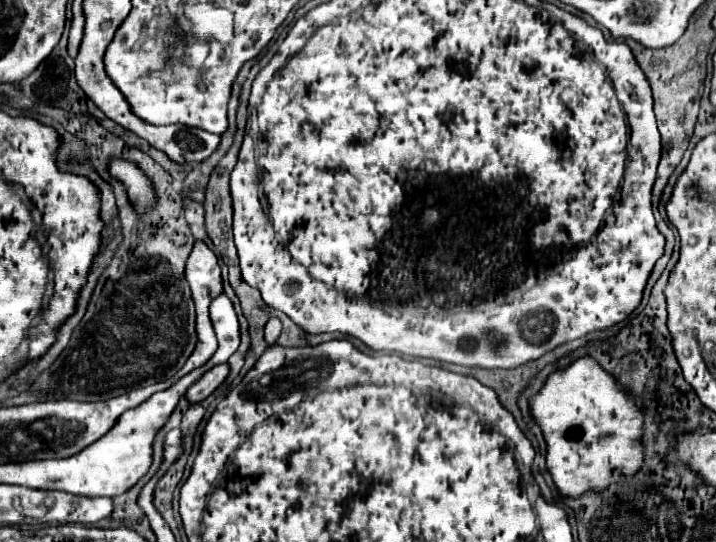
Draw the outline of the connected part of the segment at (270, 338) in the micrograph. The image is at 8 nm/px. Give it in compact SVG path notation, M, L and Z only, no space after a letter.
M272 317L264 327L264 339L268 345L276 345L278 335L280 335L280 321L276 317Z

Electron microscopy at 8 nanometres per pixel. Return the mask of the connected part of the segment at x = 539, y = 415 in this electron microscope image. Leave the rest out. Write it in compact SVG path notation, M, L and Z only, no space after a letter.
M582 357L574 361L566 371L552 373L546 385L540 389L540 393L532 397L530 409L534 419L542 427L548 445L546 465L560 493L582 495L588 489L602 491L606 485L610 485L614 467L620 467L624 475L632 475L642 467L642 445L640 445L642 425L644 425L642 411L634 405L634 401L630 401L630 397L626 397L624 389L618 389L614 385L614 377L610 377L610 373L606 373L592 357Z

